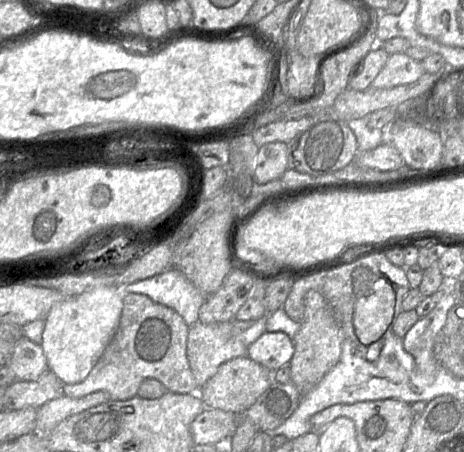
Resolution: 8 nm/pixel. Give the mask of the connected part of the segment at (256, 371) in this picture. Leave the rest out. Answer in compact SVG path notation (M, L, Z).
M247 356L234 358L220 366L217 373L198 390L205 407L243 414L275 381L275 371L270 371Z

